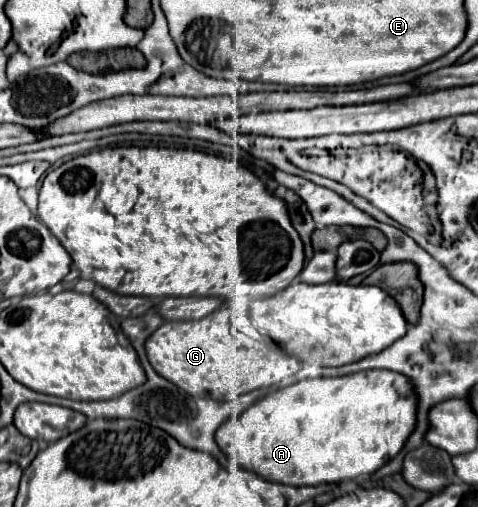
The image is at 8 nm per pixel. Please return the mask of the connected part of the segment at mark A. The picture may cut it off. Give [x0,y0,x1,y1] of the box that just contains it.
[226,369,416,487]

